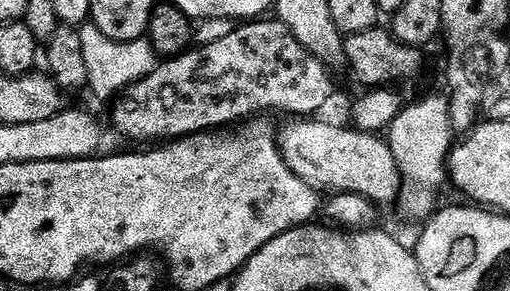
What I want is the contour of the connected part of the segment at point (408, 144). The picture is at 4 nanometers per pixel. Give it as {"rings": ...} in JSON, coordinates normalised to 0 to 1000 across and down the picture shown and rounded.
{"rings":[[[875,320],[837,323],[831,337],[822,337],[816,351],[800,347],[782,395],[771,409],[763,436],[763,498],[771,522],[771,550],[778,550],[778,577],[790,608],[790,649],[782,656],[778,708],[790,718],[790,735],[798,749],[808,749],[820,770],[835,766],[847,735],[855,732],[861,694],[861,649],[880,612],[876,550],[884,540],[884,505],[888,498],[888,450],[884,440],[884,402],[880,399],[880,337]]]}

